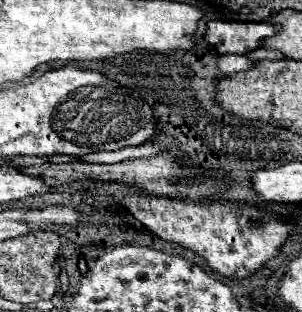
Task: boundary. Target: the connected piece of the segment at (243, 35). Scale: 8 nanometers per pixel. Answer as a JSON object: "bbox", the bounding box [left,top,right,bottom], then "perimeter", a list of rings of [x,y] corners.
{"bbox":[204,21,280,53],"perimeter":[[[208,21],[204,39],[220,53],[248,53],[262,47],[262,43],[280,31],[272,23],[240,23],[240,21]]]}

